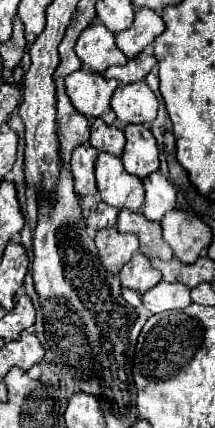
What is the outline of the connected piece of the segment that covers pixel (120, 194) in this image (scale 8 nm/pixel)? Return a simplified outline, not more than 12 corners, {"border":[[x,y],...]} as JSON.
{"border":[[100,153],[96,183],[104,203],[138,211],[142,181],[120,157]]}

